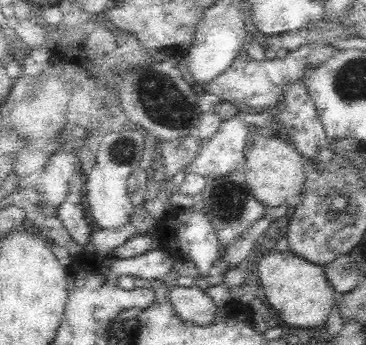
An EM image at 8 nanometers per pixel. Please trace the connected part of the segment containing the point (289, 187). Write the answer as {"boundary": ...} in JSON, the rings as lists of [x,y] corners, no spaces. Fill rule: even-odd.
{"boundary":[[[275,134],[273,138],[255,136],[255,142],[251,144],[251,148],[247,148],[247,164],[243,172],[253,198],[263,202],[267,208],[275,208],[287,202],[301,200],[309,166],[311,164],[297,152],[293,144]]]}

